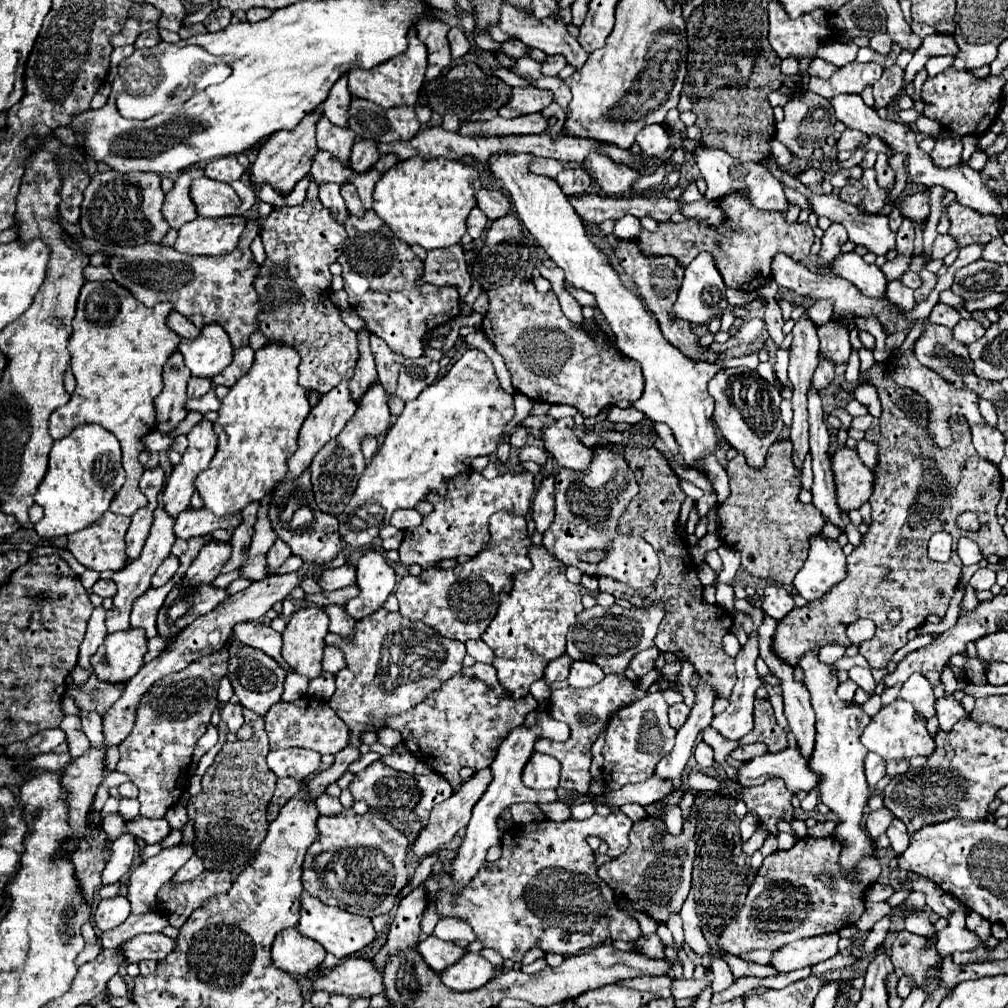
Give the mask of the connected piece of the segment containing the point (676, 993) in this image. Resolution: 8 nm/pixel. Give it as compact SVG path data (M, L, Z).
M691 978L691 980L675 980L673 986L671 986L671 994L675 1000L679 998L693 998L693 996L699 996L705 986L709 986L711 978L705 978L705 980L699 980L699 978Z

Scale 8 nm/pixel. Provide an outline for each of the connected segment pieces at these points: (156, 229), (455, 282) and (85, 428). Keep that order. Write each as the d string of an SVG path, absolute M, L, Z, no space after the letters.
M95 172L91 176L89 188L85 188L85 198L81 204L81 220L79 226L83 236L95 238L103 244L115 246L139 246L147 242L161 242L167 234L169 224L163 220L161 206L165 194L161 190L159 174L145 172Z
M459 244L443 250L431 250L427 260L424 260L424 268L422 278L417 281L418 287L424 283L453 286L457 288L461 298L465 298L471 290L471 276L467 272L465 252Z
M97 424L77 426L51 448L49 470L35 496L35 502L43 508L45 516L35 524L35 532L41 538L55 538L89 528L109 510L109 504L119 492L123 480L119 440Z

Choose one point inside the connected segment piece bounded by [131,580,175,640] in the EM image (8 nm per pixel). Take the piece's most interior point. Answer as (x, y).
(145, 609)

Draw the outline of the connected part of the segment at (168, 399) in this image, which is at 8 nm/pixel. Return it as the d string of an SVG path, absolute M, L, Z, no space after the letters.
M179 350L169 356L163 368L163 390L155 400L157 408L157 428L167 432L173 426L177 426L181 420L185 420L185 400L187 400L187 380L191 378L189 368L183 364L183 356Z

